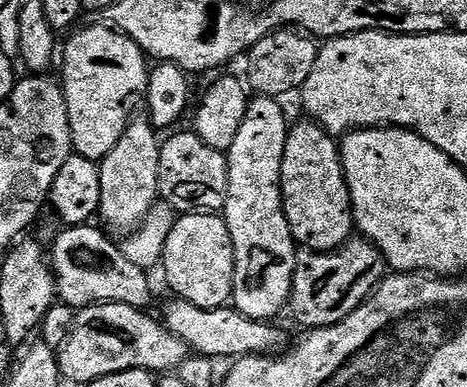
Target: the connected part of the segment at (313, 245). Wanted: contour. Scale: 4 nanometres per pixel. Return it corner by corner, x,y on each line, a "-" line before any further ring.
302,121
290,128
281,161
283,212
296,244
308,251
338,251
352,238
355,216
351,214
351,194
343,172
340,144
319,124

